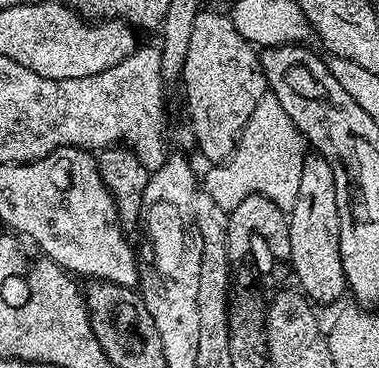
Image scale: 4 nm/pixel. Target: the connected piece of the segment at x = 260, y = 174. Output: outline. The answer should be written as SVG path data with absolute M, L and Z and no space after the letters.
M268 91L261 99L261 103L257 103L257 107L253 107L253 115L249 115L249 123L239 136L235 152L226 161L212 164L207 178L202 178L201 185L211 196L213 203L224 207L233 207L237 203L241 203L241 199L254 193L260 193L262 197L267 197L273 203L277 203L280 209L289 211L297 199L297 183L301 183L301 167L304 156L305 138L303 134L299 132L293 119L289 119L289 115L285 115L285 107L281 107L281 103L277 103L277 99Z

